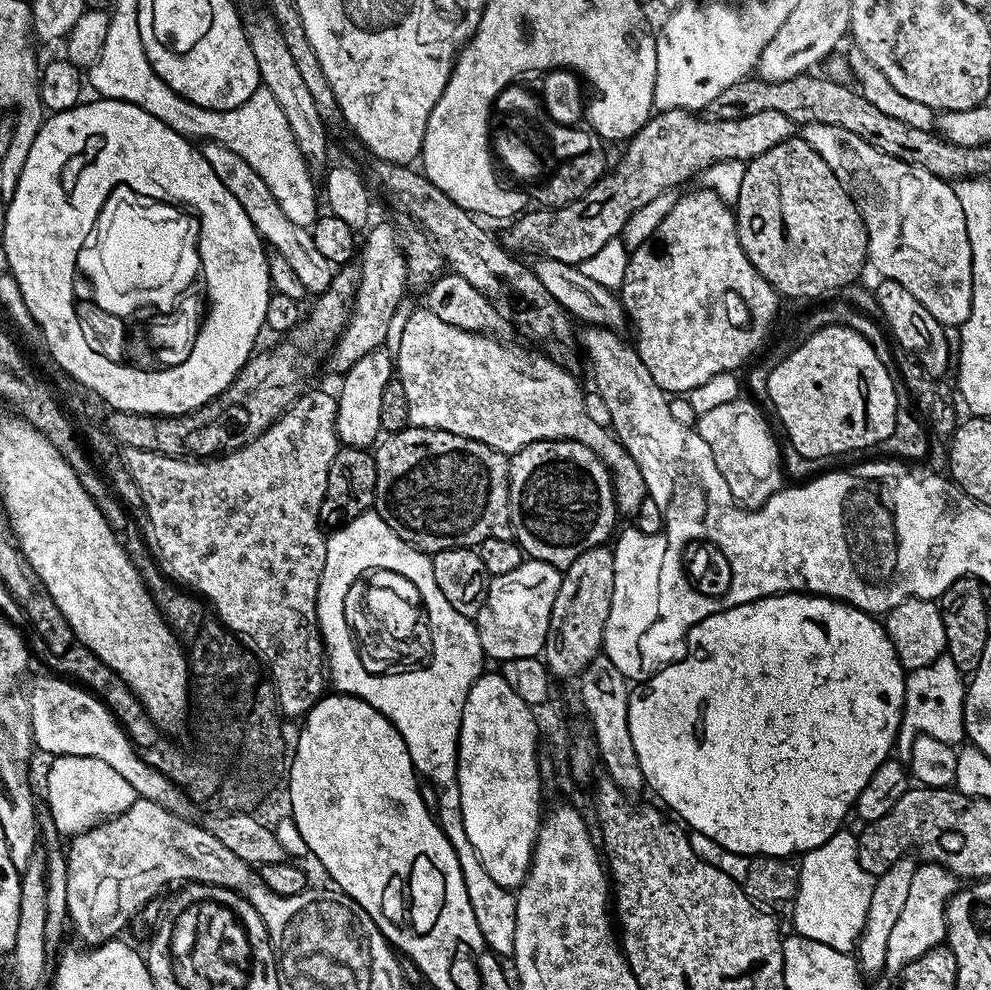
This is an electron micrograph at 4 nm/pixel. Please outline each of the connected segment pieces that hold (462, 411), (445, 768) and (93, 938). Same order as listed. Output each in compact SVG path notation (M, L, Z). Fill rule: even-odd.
M474 330L468 331L468 338L472 338L476 344L472 344L470 352L456 352L456 358L452 360L444 360L444 362L436 362L432 364L434 360L428 360L428 364L424 366L424 362L412 358L408 360L408 356L404 358L404 347L399 343L395 345L394 348L394 368L398 373L398 383L405 387L406 392L406 402L408 403L408 419L411 421L415 427L418 428L437 428L438 430L446 430L450 434L458 434L462 438L470 438L471 440L477 440L482 442L486 446L490 446L494 450L505 454L511 454L513 452L521 452L527 444L533 444L539 440L546 440L549 442L556 442L555 440L573 440L573 445L588 448L595 456L603 462L604 465L608 468L608 472L612 475L612 489L616 495L616 511L621 517L628 516L628 518L635 517L636 511L642 506L642 502L646 498L646 489L644 487L644 479L642 474L638 470L638 466L634 462L634 458L630 458L630 454L627 450L620 444L619 440L616 439L615 435L607 427L604 428L595 420L594 417L588 413L588 408L584 405L584 396L580 393L580 388L578 385L577 377L572 376L570 373L561 370L560 372L544 372L544 376L536 376L536 372L532 372L532 368L524 368L524 364L516 364L516 360L508 360L508 356L504 356L504 347L503 343L498 342L491 335L481 334L479 338L474 338Z
M375 510L363 512L358 518L343 524L327 537L326 566L322 570L316 599L316 623L320 625L320 635L324 637L326 664L331 677L333 674L344 684L345 693L362 698L370 706L374 706L374 710L382 713L395 726L398 734L404 736L417 773L425 781L428 779L434 787L444 788L440 792L438 823L446 834L450 846L454 846L458 854L458 862L462 866L466 882L466 894L470 898L474 918L478 918L478 926L482 930L484 940L489 946L495 945L498 934L494 930L493 921L498 916L496 910L498 889L494 878L486 874L486 866L482 866L474 846L470 846L470 838L466 838L466 826L462 822L460 789L456 787L456 761L460 751L462 710L466 706L470 686L481 676L485 667L483 664L486 664L475 623L469 617L458 614L458 610L454 610L454 606L446 602L442 590L438 590L432 556L402 542L402 538L398 538L398 534L394 534L394 530L386 526L380 513ZM372 571L376 571L376 574L395 574L401 580L412 576L412 580L416 580L418 591L424 592L424 600L428 600L428 609L432 612L432 628L436 628L436 632L444 632L444 636L440 636L440 644L436 644L436 664L432 664L428 672L416 672L416 680L412 680L412 676L408 676L408 680L376 680L376 676L368 676L368 672L360 668L360 660L352 656L349 632L338 630L338 620L346 615L344 607L349 607L350 604L348 598L350 578L360 578L356 576Z
M136 799L130 806L130 810L126 810L121 816L113 816L111 820L105 820L103 824L96 825L88 832L82 832L78 836L71 837L72 844L66 848L68 862L68 919L70 928L73 932L76 931L82 939L85 940L85 945L95 946L97 944L105 944L108 940L115 940L121 935L120 931L159 894L160 888L167 886L171 880L197 880L200 886L215 886L218 888L226 888L237 894L242 894L248 903L260 902L266 898L264 891L268 889L259 875L254 873L253 865L248 864L242 858L238 858L238 854L234 854L234 850L230 850L218 837L216 837L207 827L199 828L196 824L191 824L191 819L176 816L173 812L167 812L162 806L158 806L158 802L150 802L149 800Z

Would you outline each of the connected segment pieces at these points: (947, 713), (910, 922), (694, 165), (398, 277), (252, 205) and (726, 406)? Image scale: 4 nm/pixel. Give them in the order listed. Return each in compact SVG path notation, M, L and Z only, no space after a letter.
M946 654L939 656L930 666L908 672L904 682L904 716L900 719L900 735L897 736L894 752L897 757L907 758L914 738L929 736L938 742L956 746L965 739L964 734L964 693L965 673L954 666Z
M924 862L917 867L906 904L898 922L890 931L889 945L886 946L885 969L892 974L899 973L914 958L926 954L926 950L937 947L945 939L946 925L944 910L948 907L948 900L958 890L957 877L953 876L947 868L939 864Z
M686 109L657 111L649 116L647 122L632 135L631 140L623 145L624 153L621 154L620 161L617 164L615 161L614 167L605 172L597 184L590 186L590 190L586 190L582 198L560 208L534 208L527 211L525 215L529 224L524 224L524 232L527 232L528 240L520 236L520 248L516 244L515 223L511 223L509 228L504 230L504 236L501 236L500 242L504 248L512 252L520 251L524 254L533 252L533 257L536 258L556 259L558 262L579 266L584 260L597 254L602 246L619 237L627 225L627 220L634 212L642 209L642 206L646 206L658 195L679 189L679 184L686 183L691 176L699 177L714 163L722 163L724 160L747 162L758 158L758 154L766 154L766 150L774 150L778 142L793 139L797 132L798 125L790 118L786 118L786 114L780 113L779 110L762 110L758 114L750 114L741 120L717 120Z
M373 223L363 233L362 243L358 248L358 263L360 265L360 281L356 297L352 299L352 311L348 324L339 333L336 349L332 352L332 368L338 374L344 374L360 358L379 349L388 331L392 328L392 319L404 300L404 287L409 287L408 261L404 259L402 240L396 237L396 232L388 224Z
M205 141L201 148L203 157L210 163L211 168L216 168L215 176L222 182L223 188L238 199L241 213L244 212L245 216L250 220L253 231L259 233L261 239L266 241L273 251L284 256L304 285L307 293L317 296L328 291L333 271L327 264L327 260L318 254L311 231L291 222L290 218L283 213L282 208L278 206L277 199L272 195L262 176L244 158L234 154L224 144L212 141Z
M743 398L724 401L714 410L698 416L694 425L697 432L710 446L714 462L729 486L733 501L741 508L760 508L782 488L780 482L780 448L764 421L764 416Z

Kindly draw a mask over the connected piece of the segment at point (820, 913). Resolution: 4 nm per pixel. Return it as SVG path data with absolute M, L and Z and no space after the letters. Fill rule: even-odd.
M841 830L835 832L831 838L829 838L826 842L822 842L822 846L818 846L814 850L810 850L809 852L803 853L802 859L804 861L799 861L798 867L800 869L800 885L798 886L798 890L796 891L796 899L794 903L791 905L792 908L792 924L796 927L794 930L796 936L805 936L806 938L810 938L814 942L822 942L826 946L830 946L834 950L838 950L839 952L851 953L853 949L857 947L857 940L860 937L860 933L864 928L864 923L867 918L867 911L870 905L870 896L873 885L873 877L868 875L866 870L862 870L862 866L858 862L858 854L856 853L856 836L853 833L848 833L847 830Z

